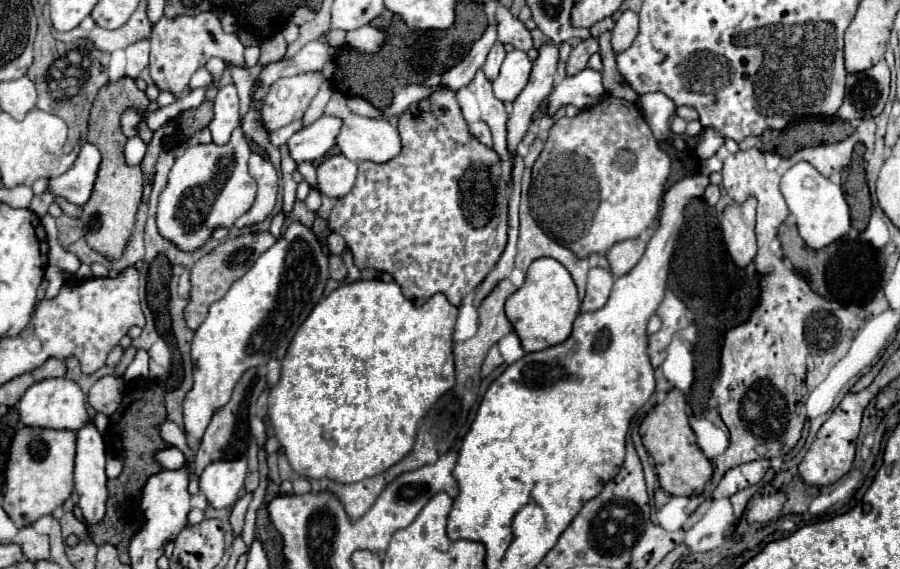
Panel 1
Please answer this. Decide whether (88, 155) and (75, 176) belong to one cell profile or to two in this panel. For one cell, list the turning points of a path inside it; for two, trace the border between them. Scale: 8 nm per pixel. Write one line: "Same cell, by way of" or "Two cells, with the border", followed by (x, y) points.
Same cell, by way of (79, 165)

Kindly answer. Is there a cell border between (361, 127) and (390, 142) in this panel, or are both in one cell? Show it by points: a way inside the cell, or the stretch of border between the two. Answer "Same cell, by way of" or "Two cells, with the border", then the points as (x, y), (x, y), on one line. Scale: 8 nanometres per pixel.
Same cell, by way of (377, 132)

